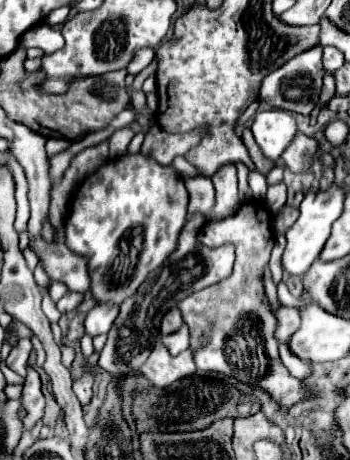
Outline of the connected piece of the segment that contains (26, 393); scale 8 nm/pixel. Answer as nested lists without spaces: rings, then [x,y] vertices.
[[[28,369],[28,375],[26,375],[26,381],[22,385],[22,407],[26,411],[26,415],[22,417],[22,423],[24,423],[24,429],[32,429],[44,415],[44,395],[40,391],[40,377],[34,369]]]

